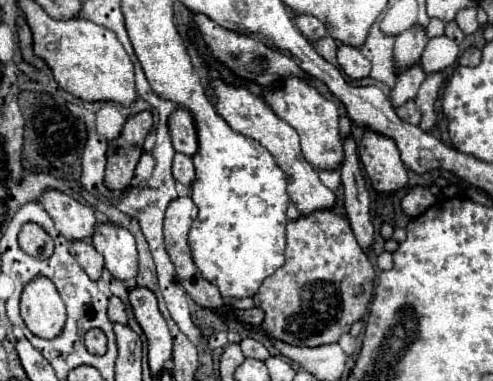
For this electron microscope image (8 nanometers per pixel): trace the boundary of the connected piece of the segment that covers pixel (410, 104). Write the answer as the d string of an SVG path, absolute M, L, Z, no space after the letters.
M408 100L406 104L398 106L398 108L396 108L396 114L398 114L404 122L408 122L408 124L418 124L418 122L420 122L420 110L418 110L418 106L416 106L414 100Z

